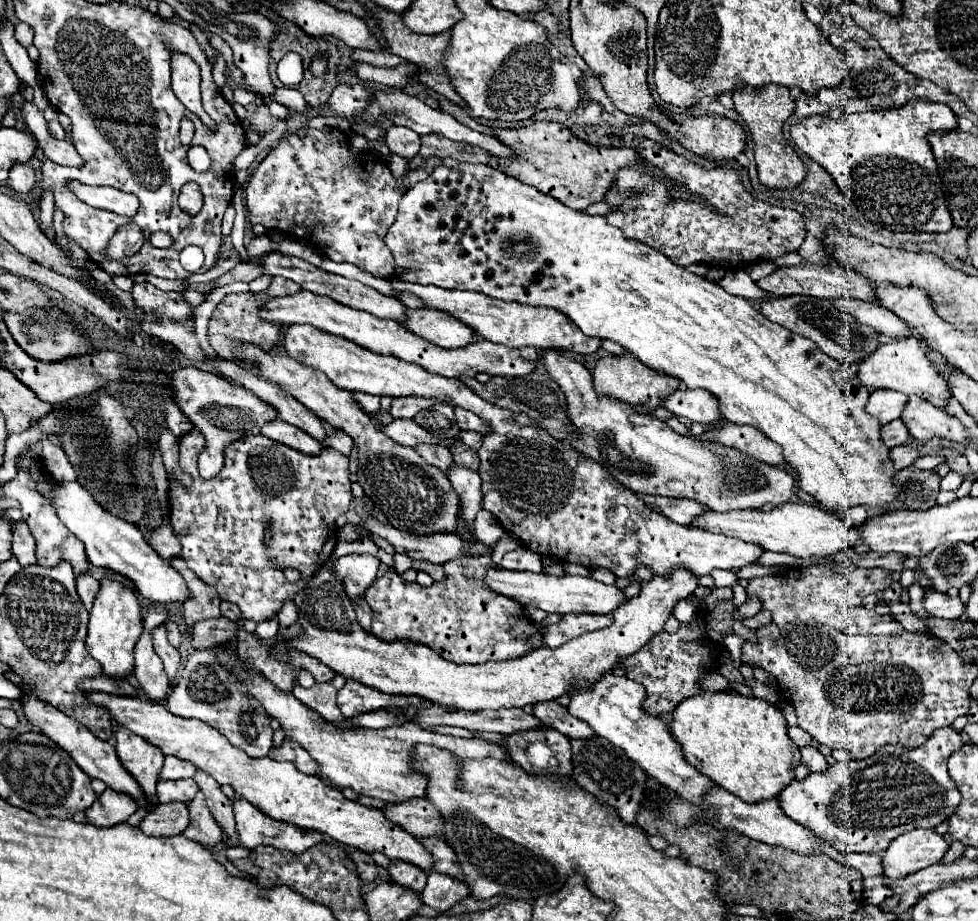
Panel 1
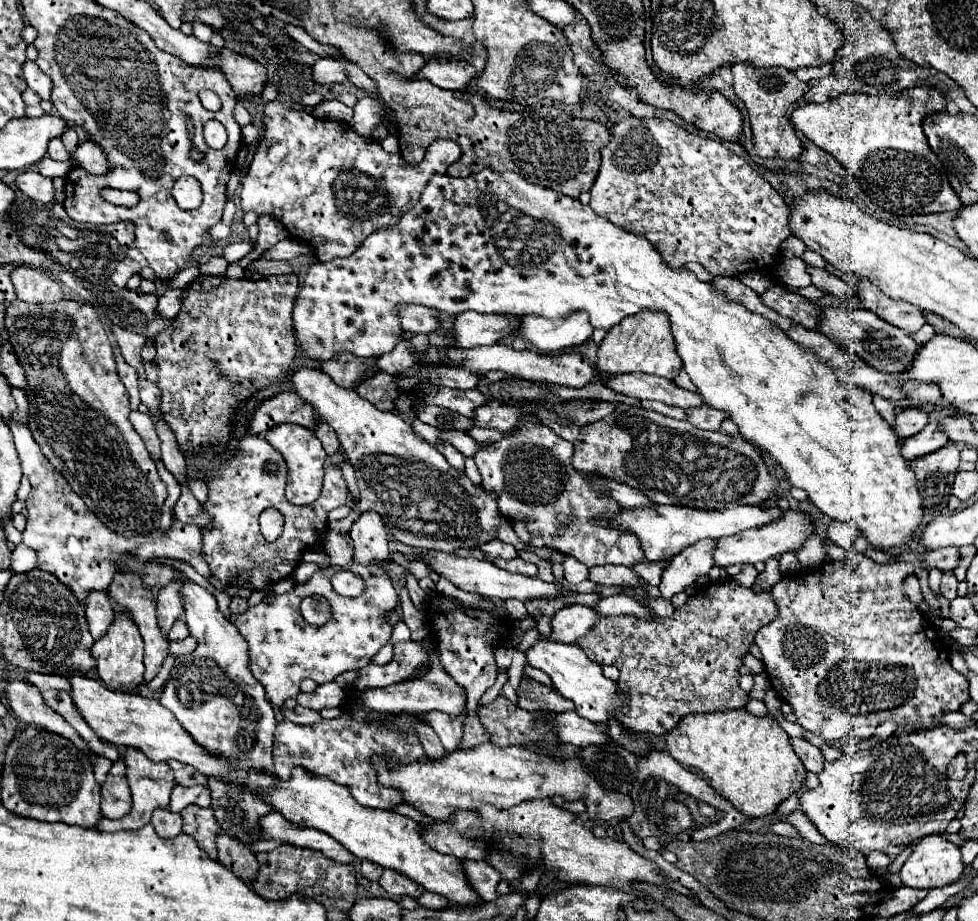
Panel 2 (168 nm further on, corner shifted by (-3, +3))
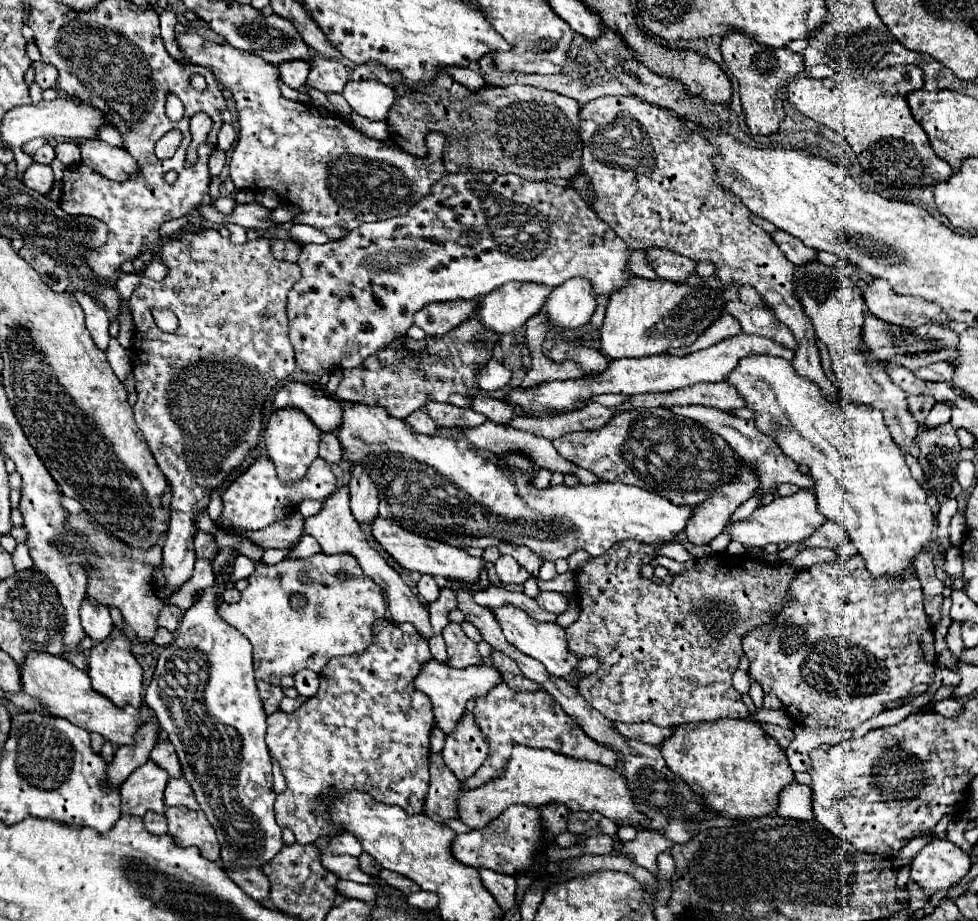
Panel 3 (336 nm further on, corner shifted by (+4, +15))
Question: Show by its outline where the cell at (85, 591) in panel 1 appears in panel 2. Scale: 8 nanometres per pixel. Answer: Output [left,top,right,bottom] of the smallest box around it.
[85,592,115,640]

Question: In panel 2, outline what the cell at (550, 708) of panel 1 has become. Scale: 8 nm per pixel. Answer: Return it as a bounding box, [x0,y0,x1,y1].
[517,676,573,712]

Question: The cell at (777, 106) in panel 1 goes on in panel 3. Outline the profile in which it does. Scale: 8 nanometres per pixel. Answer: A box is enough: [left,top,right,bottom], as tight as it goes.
[722,32,804,136]

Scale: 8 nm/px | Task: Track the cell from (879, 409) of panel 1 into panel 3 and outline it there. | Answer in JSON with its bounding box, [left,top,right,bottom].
[914,362,952,384]

